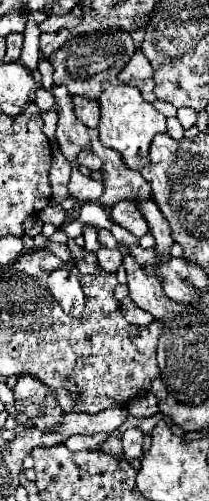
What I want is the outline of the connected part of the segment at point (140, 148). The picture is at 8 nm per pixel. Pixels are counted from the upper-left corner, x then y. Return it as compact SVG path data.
M105 83L99 103L101 103L99 141L105 147L115 149L123 157L123 161L129 169L141 171L145 165L149 165L149 145L151 145L153 137L157 133L167 131L165 115L157 113L155 107L141 97L141 91L137 87L129 87L129 85Z

